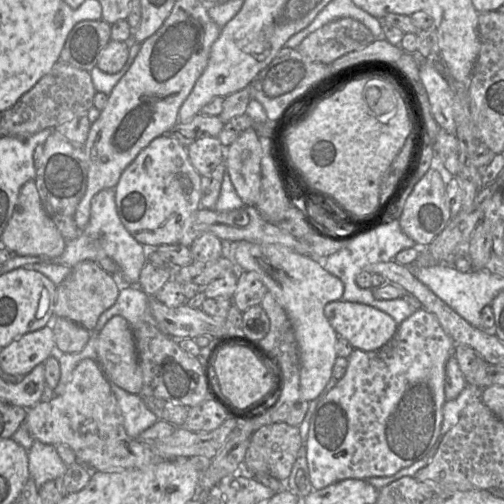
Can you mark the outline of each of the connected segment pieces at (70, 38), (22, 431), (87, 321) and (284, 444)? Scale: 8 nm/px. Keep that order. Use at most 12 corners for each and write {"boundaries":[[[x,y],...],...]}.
{"boundaries":[[[81,21],[58,61],[90,72],[110,41],[109,23]],[[23,424],[14,436],[28,450],[38,489],[68,466],[55,445],[34,440]],[[84,260],[57,285],[54,316],[92,331],[120,289]],[[262,426],[243,468],[286,481],[301,446],[298,426]]]}

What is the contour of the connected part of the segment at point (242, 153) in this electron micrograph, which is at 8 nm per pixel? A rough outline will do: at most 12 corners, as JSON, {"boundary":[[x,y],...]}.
{"boundary":[[254,128],[224,152],[226,170],[244,204],[261,189],[262,145]]}

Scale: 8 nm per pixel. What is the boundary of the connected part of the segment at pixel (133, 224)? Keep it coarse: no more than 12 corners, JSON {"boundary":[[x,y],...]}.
{"boundary":[[156,137],[114,187],[147,250],[178,243],[199,209],[187,147]]}

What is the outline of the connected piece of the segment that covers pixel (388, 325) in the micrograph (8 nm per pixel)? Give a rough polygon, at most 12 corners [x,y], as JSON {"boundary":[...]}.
{"boundary":[[330,302],[324,314],[354,349],[374,351],[398,327],[362,303]]}

